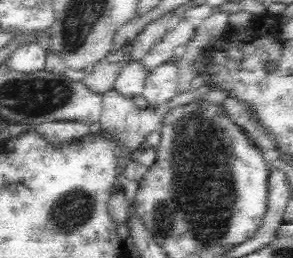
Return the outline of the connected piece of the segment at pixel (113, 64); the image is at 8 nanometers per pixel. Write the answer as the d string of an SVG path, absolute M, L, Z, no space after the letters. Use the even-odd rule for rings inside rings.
M126 45L120 51L116 51L114 55L102 58L94 66L91 66L91 70L85 72L83 79L81 79L82 85L101 96L112 90L120 70L128 63L126 59L126 48L128 46Z

